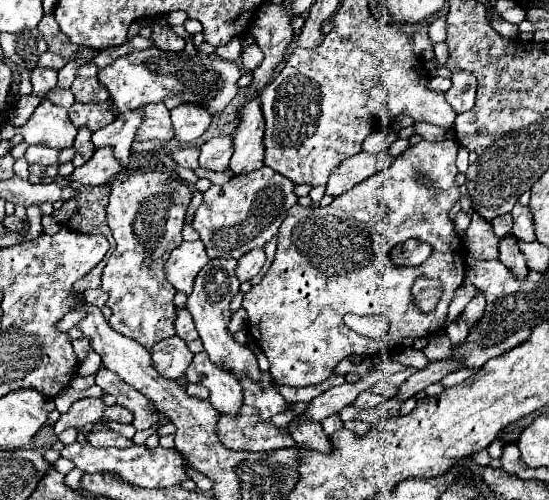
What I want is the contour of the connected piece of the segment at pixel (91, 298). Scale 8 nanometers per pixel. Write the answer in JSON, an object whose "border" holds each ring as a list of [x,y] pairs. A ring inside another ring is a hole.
{"border":[[[88,289],[88,291],[84,291],[84,301],[88,305],[94,305],[94,307],[102,309],[106,305],[106,291],[102,291],[102,289]]]}

